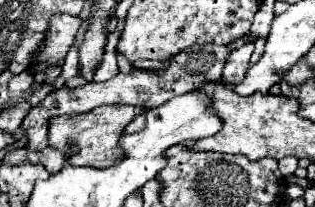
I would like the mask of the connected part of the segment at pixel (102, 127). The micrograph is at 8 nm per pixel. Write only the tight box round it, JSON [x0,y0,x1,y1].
[48,105,142,167]

